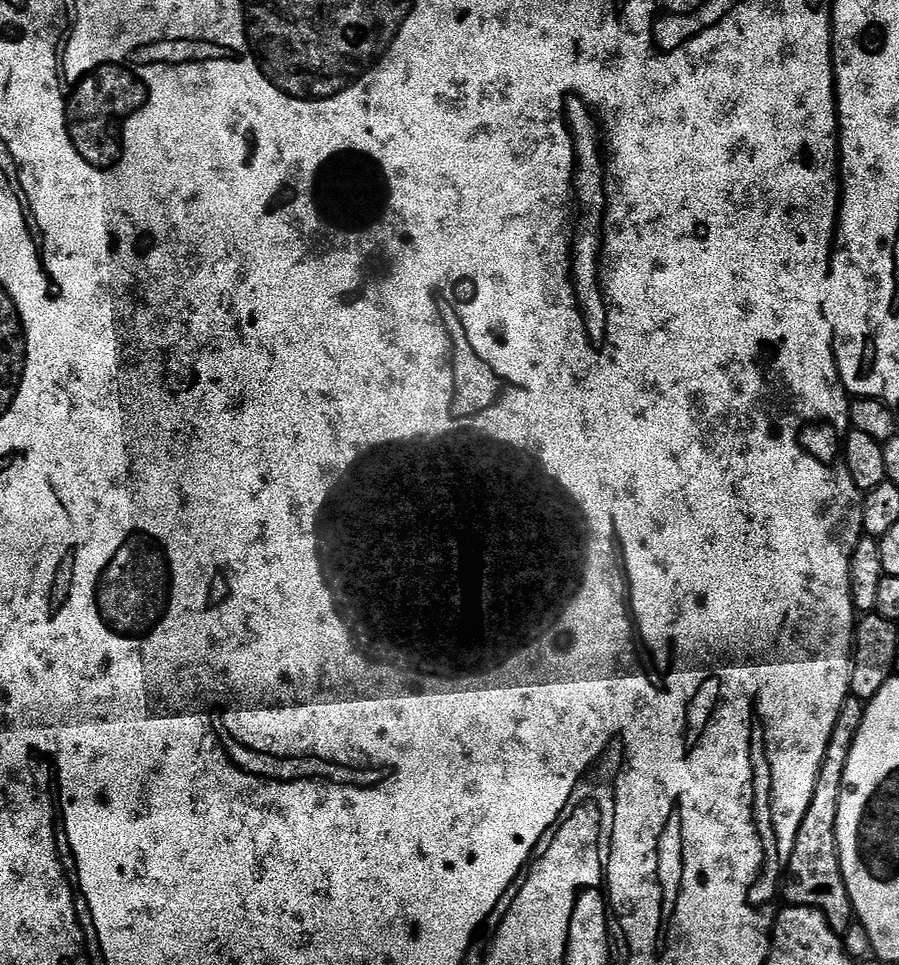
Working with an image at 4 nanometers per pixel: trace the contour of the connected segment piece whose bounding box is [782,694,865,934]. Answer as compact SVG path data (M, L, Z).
M851 694L846 698L846 702L842 702L838 722L834 722L834 734L830 734L830 746L826 746L826 754L818 770L814 798L810 798L806 818L802 818L802 826L798 826L798 838L794 842L788 870L784 873L782 881L782 896L788 899L785 901L789 905L816 908L827 918L832 931L837 934L842 934L854 922L852 899L846 890L840 865L836 823L838 822L838 802L842 794L842 778L846 774L846 762L850 758L854 738L858 738L858 730L862 726L864 706L865 701Z

